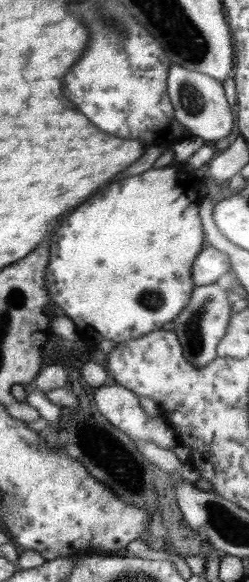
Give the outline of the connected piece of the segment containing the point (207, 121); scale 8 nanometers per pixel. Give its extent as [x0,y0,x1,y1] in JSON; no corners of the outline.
[167,63,233,145]

